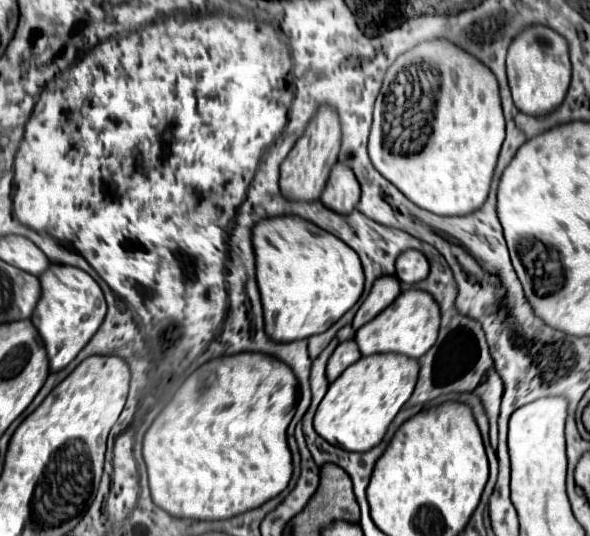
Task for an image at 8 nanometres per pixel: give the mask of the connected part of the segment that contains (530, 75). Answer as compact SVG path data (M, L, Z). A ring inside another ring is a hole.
M530 27L528 31L522 31L508 47L506 75L514 105L520 113L530 117L550 115L562 105L570 85L568 45L548 27Z

